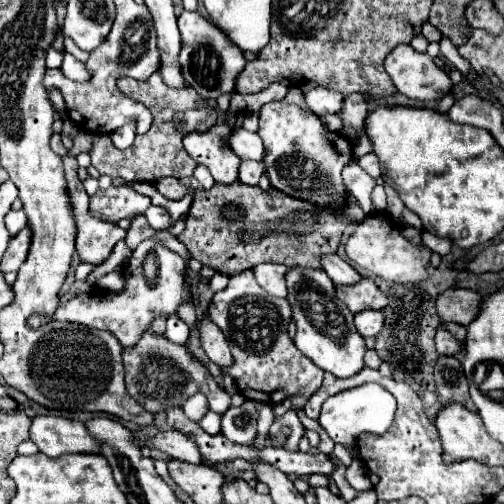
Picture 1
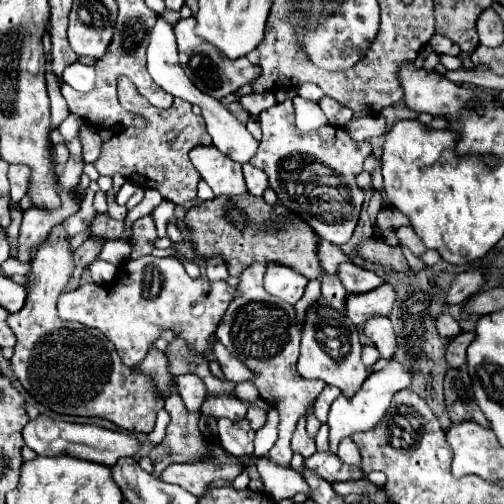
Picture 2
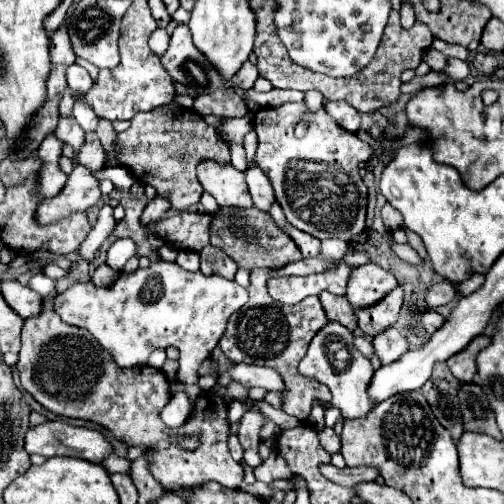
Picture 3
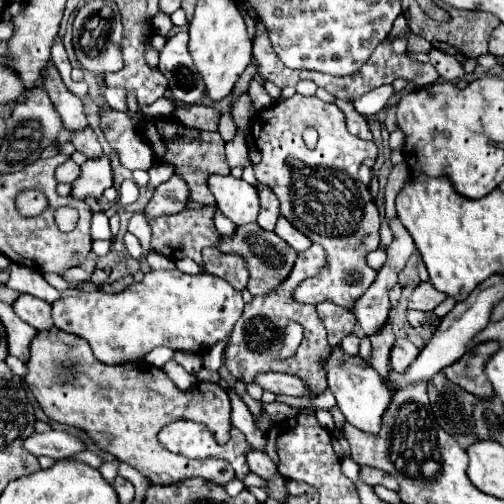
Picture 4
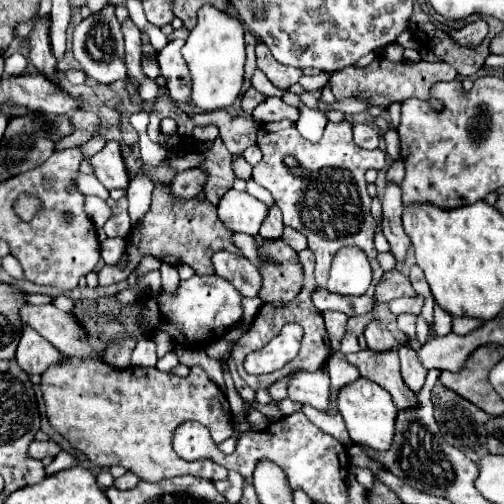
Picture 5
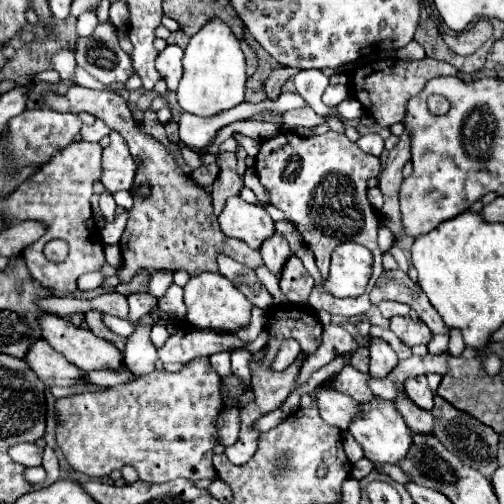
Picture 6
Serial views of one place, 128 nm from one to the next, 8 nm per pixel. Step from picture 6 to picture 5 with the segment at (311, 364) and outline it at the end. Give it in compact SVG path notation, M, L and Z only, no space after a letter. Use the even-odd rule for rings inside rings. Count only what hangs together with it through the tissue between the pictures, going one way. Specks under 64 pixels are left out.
M346 332L344 338L342 338L340 352L342 352L342 354L352 354L352 352L358 352L358 350L360 350L360 346L358 346L358 338L356 338L354 334ZM286 378L274 382L274 384L268 388L268 392L270 392L272 400L284 400L284 398L288 396L288 394L286 394Z

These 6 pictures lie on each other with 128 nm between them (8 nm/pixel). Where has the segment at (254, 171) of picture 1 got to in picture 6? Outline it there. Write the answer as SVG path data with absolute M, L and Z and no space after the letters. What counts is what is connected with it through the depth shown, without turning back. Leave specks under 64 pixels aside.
M272 234L270 238L266 238L260 246L260 254L264 258L264 264L268 266L270 272L274 272L275 276L279 279L284 260L288 260L288 256L292 254L288 248L288 242L282 234Z

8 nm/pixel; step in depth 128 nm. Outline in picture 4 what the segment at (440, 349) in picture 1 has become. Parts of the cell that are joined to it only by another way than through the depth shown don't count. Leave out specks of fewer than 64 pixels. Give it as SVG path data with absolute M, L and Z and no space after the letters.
M480 342L476 348L472 348L468 354L464 354L460 360L444 368L444 374L448 380L460 384L464 390L472 392L476 398L480 396L492 396L492 386L484 374L486 360L500 348L498 342Z

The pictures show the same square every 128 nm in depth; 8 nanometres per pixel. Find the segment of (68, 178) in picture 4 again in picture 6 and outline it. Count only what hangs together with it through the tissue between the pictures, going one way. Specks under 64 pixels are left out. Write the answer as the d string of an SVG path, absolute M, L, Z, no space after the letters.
M102 192L100 194L100 210L102 210L102 214L106 216L106 220L108 222L112 222L114 220L114 210L116 210L116 202L114 202L114 198L112 198L112 194L108 194L108 192Z

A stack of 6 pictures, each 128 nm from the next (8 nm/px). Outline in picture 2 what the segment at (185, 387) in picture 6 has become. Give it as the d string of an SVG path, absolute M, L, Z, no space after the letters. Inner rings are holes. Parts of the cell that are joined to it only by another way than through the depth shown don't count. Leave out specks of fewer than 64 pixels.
M64 224L52 228L48 238L36 250L34 260L30 262L32 270L26 274L26 302L24 308L16 314L8 316L8 326L16 336L14 356L10 358L12 374L24 386L24 390L44 404L46 408L58 414L72 414L72 416L98 416L114 422L116 426L130 430L130 432L152 432L156 422L156 412L164 408L164 400L158 398L152 380L142 374L132 372L126 364L122 364L118 352L112 348L112 342L102 336L100 330L88 328L80 322L64 322L56 314L56 302L64 286L68 284L72 270L74 270L74 252L70 246L70 236L66 234ZM200 460L194 464L172 464L162 472L162 480L168 484L178 484L192 492L196 498L202 498L214 480L234 480L242 472L242 464L236 460L216 462Z

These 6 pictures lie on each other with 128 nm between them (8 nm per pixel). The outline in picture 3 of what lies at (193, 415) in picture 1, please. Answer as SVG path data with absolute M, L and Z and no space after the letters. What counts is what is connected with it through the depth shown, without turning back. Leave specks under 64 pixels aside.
M154 258L148 268L138 268L130 274L122 272L118 280L106 288L94 286L92 282L70 286L66 292L56 296L54 310L66 324L80 326L92 332L92 336L96 336L96 340L112 354L116 364L120 364L122 368L134 368L146 364L150 352L156 348L176 346L180 350L178 378L184 384L184 392L190 404L194 406L194 400L202 394L202 388L198 386L198 368L206 358L210 358L220 336L224 334L226 322L232 316L232 312L242 308L246 302L248 292L234 280L226 280L220 276L204 276L202 272L186 272L176 262Z

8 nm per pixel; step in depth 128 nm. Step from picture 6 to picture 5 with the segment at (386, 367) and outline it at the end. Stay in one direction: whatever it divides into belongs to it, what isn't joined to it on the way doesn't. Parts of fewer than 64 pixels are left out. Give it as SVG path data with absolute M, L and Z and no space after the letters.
M368 322L368 326L364 328L364 336L368 342L370 350L388 350L388 348L398 348L400 344L394 340L394 336L390 334L390 330L382 324L382 322Z

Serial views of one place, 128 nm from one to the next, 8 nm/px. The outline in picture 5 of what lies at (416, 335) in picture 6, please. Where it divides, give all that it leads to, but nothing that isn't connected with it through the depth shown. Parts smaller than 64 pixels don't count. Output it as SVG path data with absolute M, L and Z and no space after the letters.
M400 314L397 317L398 328L412 338L416 334L416 316L414 314Z

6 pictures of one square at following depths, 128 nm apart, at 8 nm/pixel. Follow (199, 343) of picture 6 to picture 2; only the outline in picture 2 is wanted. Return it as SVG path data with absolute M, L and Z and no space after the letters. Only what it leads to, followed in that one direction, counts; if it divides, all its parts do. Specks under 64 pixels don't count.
M160 410L160 412L158 412L156 426L154 426L154 430L148 434L148 442L153 445L160 444L160 440L164 440L164 436L166 436L166 426L168 426L168 412Z

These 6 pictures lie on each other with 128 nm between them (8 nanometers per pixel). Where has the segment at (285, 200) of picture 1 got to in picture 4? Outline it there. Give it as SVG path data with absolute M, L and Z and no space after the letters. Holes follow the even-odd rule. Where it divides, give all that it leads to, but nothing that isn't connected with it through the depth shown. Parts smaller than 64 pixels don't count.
M256 222L238 226L232 236L220 236L218 250L234 252L234 254L238 254L246 260L246 266L248 266L248 272L250 272L248 290L250 290L252 296L258 296L258 294L264 294L264 292L270 292L272 288L276 288L276 284L280 284L288 276L288 272L292 270L292 264L298 256L296 250L290 248L280 236L260 228ZM340 308L340 316L326 316L326 330L328 330L328 342L332 346L338 346L342 338L352 334L352 328L356 324L356 316L352 316L352 310Z

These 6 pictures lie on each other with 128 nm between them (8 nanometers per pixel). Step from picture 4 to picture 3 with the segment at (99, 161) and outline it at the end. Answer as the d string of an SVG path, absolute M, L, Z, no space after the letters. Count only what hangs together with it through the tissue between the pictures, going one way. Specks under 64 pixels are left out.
M78 164L68 176L66 186L54 198L40 200L36 208L36 222L40 226L54 224L74 212L88 210L98 200L100 200L98 180L92 176L88 168Z

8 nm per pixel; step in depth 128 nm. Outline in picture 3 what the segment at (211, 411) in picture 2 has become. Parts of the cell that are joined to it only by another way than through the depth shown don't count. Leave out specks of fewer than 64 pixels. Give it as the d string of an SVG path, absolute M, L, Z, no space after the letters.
M246 412L240 420L238 438L240 438L240 444L244 448L244 460L252 468L262 464L262 458L258 456L258 446L260 446L258 432L260 432L262 422L264 422L264 416L258 412Z

